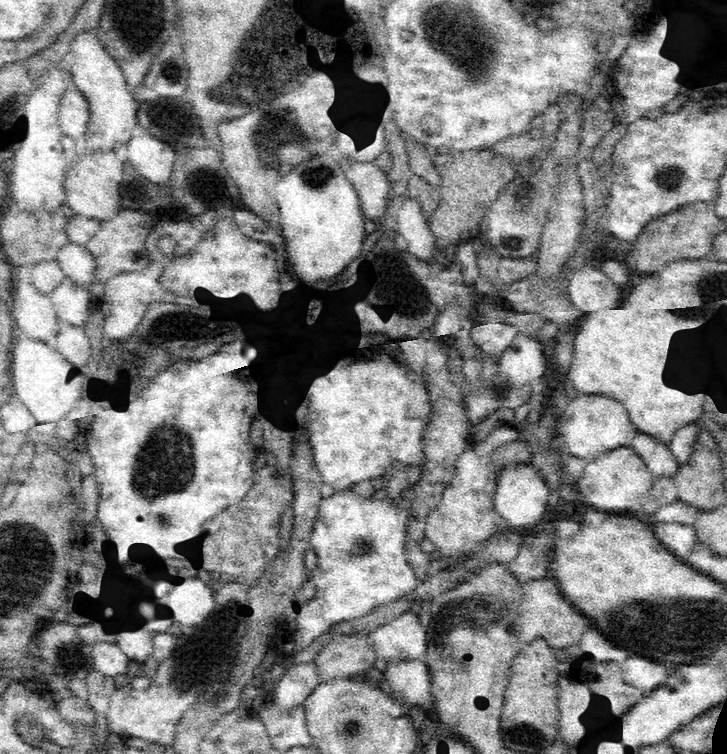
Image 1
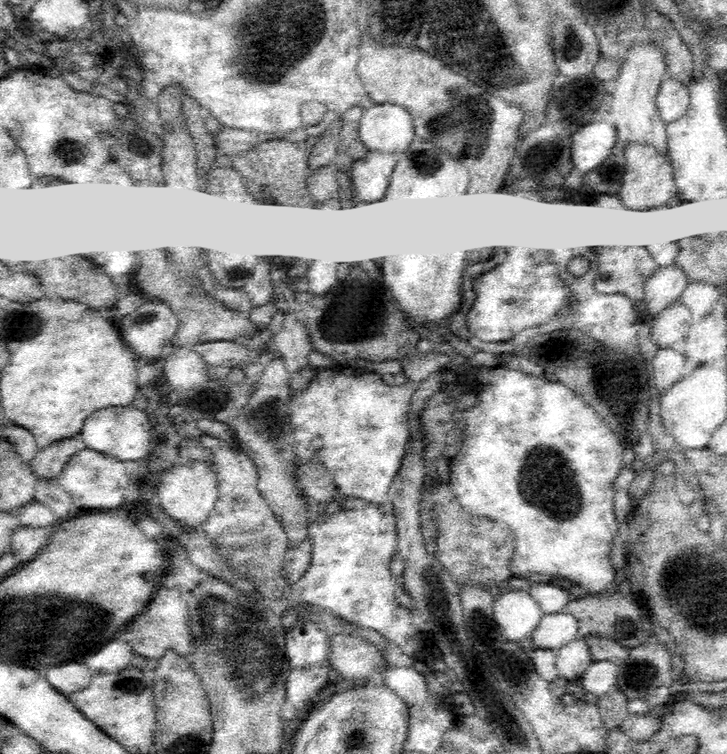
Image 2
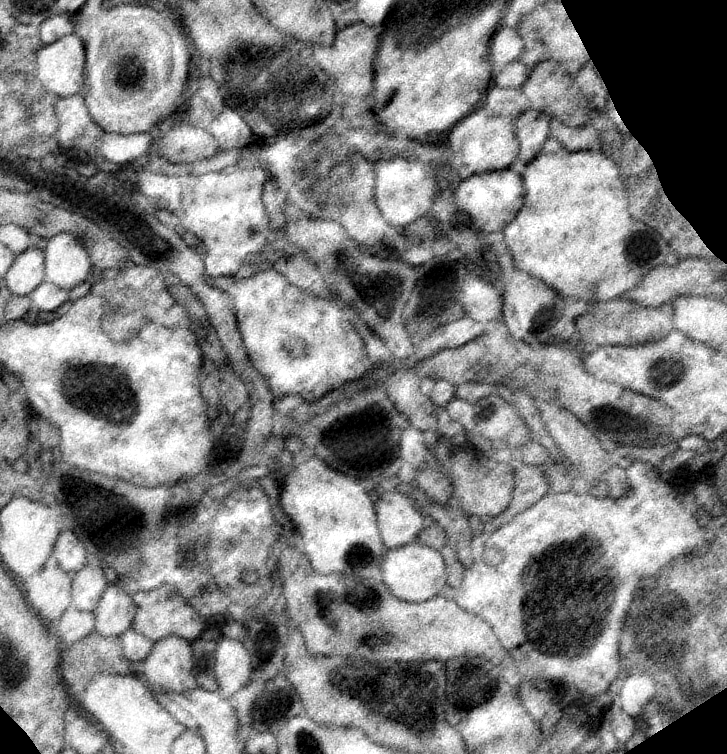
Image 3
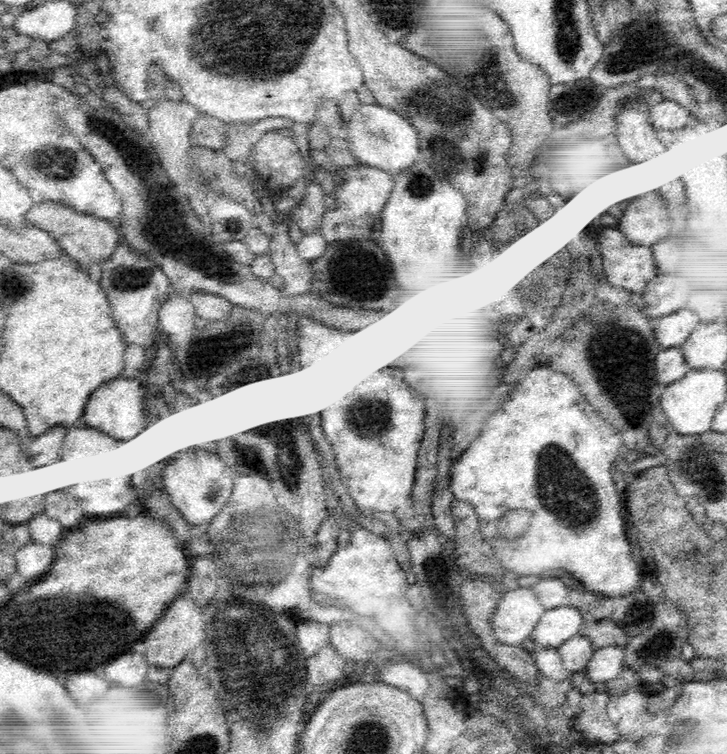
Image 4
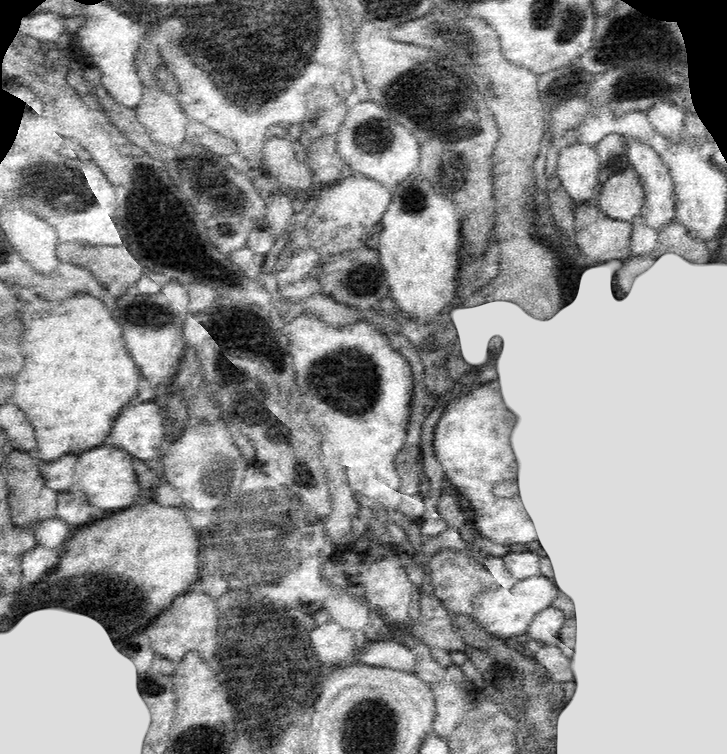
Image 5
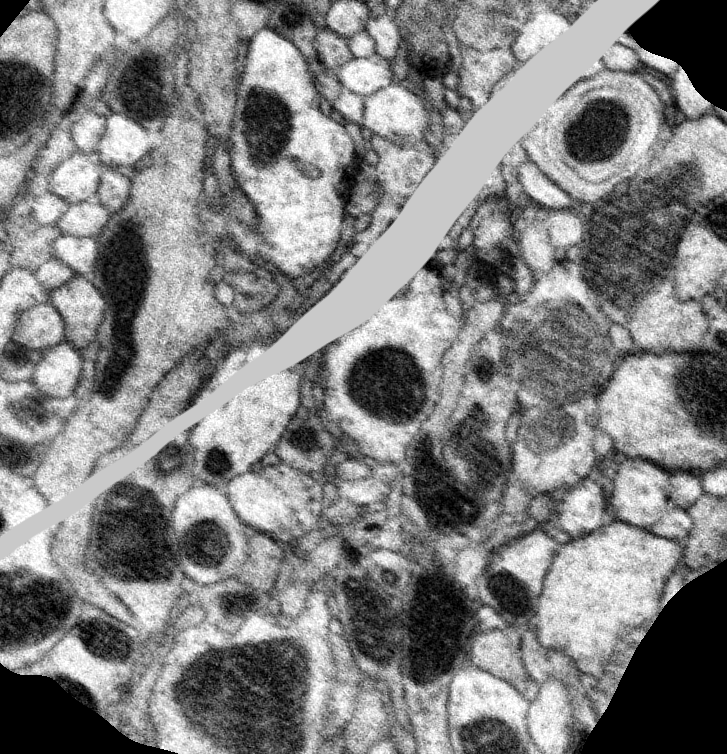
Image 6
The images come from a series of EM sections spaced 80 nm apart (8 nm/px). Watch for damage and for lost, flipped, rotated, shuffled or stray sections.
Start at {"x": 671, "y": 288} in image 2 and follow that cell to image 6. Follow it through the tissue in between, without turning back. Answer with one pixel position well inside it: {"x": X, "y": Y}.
{"x": 79, "y": 253}

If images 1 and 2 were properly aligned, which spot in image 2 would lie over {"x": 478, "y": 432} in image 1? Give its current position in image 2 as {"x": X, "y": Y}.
{"x": 231, "y": 441}

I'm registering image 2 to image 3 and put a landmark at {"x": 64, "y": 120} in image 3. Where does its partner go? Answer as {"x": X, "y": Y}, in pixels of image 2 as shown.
{"x": 437, "y": 730}

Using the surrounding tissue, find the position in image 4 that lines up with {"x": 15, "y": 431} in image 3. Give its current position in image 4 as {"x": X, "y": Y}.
{"x": 650, "y": 489}

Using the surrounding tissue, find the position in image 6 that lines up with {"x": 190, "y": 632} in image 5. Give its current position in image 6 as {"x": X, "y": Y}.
{"x": 670, "y": 316}

